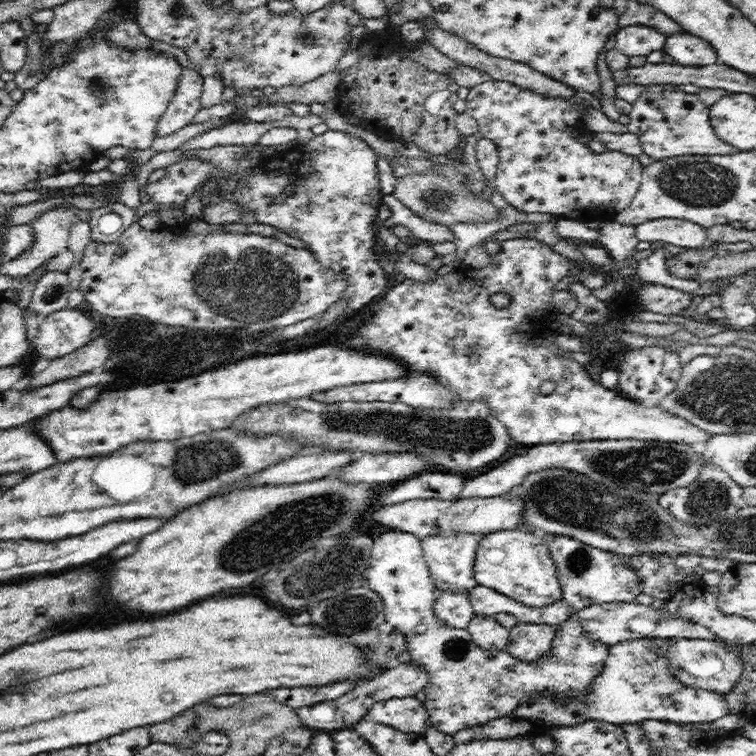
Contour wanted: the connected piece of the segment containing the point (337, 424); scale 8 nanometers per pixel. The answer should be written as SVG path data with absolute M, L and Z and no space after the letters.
M310 397L263 403L242 412L233 426L240 431L285 431L305 435L319 448L343 448L374 455L387 452L414 452L432 460L432 465L448 466L456 472L476 470L493 462L509 447L506 426L490 409L488 399L461 400L454 409L424 410L399 401L314 402Z

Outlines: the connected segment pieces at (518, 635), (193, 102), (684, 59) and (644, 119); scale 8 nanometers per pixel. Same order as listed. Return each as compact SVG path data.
M519 623L509 630L506 646L510 654L516 658L530 662L531 659L546 654L546 650L550 650L552 638L554 638L553 625Z
M179 66L178 82L172 98L160 119L158 135L177 132L193 122L200 111L205 78L198 71Z
M690 34L669 36L664 52L682 66L703 67L718 60L716 50L708 41Z
M671 82L644 86L644 90L632 102L627 130L640 138L645 153L653 159L696 154L726 156L742 151L718 137L713 127L710 106L700 101L697 94L686 93L678 84Z

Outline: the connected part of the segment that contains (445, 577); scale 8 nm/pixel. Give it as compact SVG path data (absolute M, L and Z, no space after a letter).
M446 531L445 533L428 535L421 539L423 557L435 585L440 590L452 589L471 591L475 586L475 562L477 552L481 548L486 534L476 532Z

